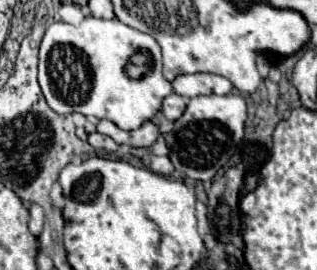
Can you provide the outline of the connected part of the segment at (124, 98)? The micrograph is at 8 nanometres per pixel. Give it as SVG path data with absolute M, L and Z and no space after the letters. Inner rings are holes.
M85 17L79 25L53 23L45 31L39 49L39 85L55 113L77 111L87 117L109 119L125 131L139 129L161 109L163 99L173 93L171 83L161 73L161 47L157 41L151 35L131 29L117 19L105 21L97 17Z

